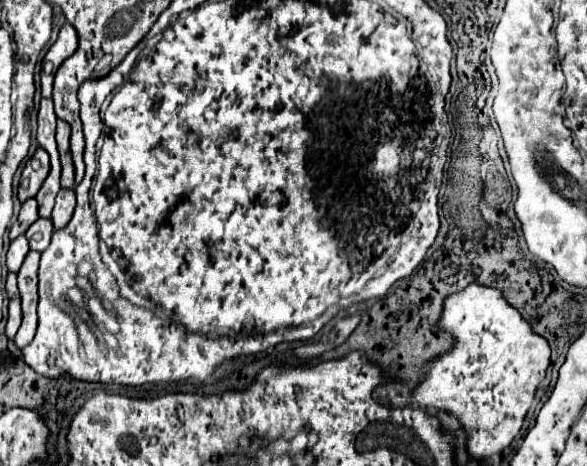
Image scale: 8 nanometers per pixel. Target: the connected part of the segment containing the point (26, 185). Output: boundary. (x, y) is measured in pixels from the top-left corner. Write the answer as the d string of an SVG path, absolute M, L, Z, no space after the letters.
M38 148L22 170L22 178L20 178L20 186L18 186L20 202L26 202L28 198L36 196L36 192L40 190L42 182L48 176L48 170L50 170L48 152L44 148Z

